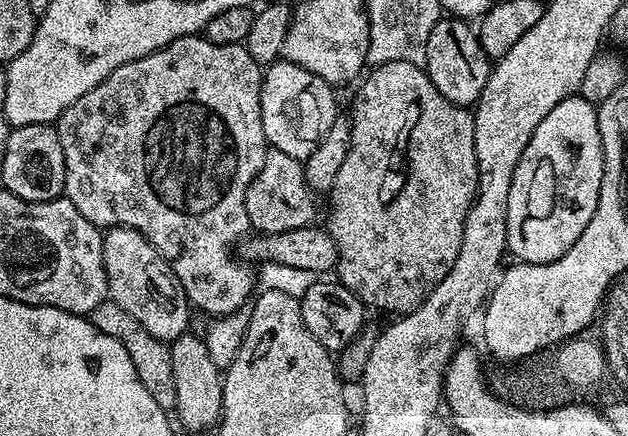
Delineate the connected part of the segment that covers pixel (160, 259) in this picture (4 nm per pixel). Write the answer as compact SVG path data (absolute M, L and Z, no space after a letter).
M109 228L103 232L103 261L107 275L107 294L109 299L117 302L125 314L133 314L153 338L164 342L172 342L188 331L188 324L193 315L187 302L187 296L179 285L179 280L167 264L167 259L137 230L132 228Z

